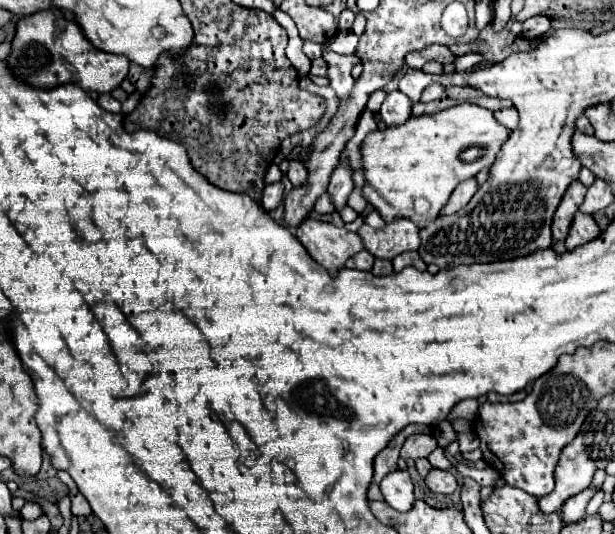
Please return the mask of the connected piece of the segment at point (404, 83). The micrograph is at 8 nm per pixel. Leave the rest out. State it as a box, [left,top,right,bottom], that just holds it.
[399,69,445,103]

